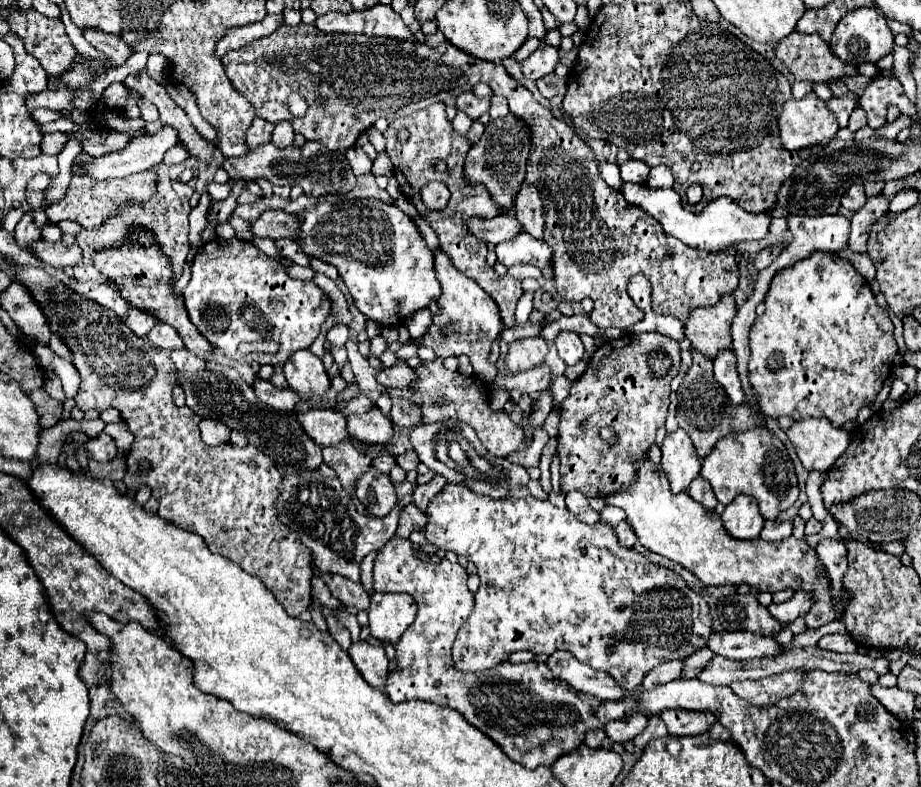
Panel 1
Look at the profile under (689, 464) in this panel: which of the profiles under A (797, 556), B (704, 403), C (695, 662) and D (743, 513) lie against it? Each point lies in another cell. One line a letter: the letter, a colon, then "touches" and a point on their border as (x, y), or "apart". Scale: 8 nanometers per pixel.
A: touches (668, 481)
B: touches (691, 441)
C: apart
D: apart

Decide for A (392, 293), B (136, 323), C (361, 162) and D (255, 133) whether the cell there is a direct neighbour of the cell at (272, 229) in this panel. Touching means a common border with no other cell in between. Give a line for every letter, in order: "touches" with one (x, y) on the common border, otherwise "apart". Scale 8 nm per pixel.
A: touches (298, 225)
B: apart
C: apart
D: apart

